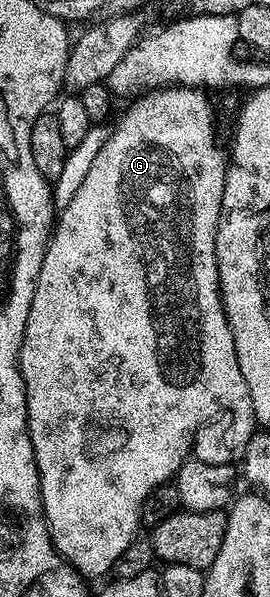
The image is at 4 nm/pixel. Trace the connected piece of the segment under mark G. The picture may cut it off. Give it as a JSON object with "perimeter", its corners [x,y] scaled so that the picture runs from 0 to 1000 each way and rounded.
{"perimeter":[[[630,141],[607,147],[556,151],[511,162],[507,171],[448,199],[433,204],[433,213],[415,213],[396,241],[352,261],[352,275],[322,286],[322,296],[307,300],[307,308],[293,313],[293,322],[263,328],[248,343],[222,347],[219,357],[204,365],[204,377],[189,387],[181,410],[167,415],[159,442],[144,456],[144,469],[130,476],[130,496],[115,503],[115,523],[100,523],[100,549],[93,551],[93,568],[78,578],[78,588],[63,598],[63,618],[78,623],[78,637],[93,652],[93,677],[100,680],[100,717],[115,730],[115,750],[130,760],[130,777],[144,791],[144,817],[152,819],[152,849],[167,859],[167,874],[181,881],[181,896],[196,906],[196,915],[211,926],[319,972],[341,968],[385,970],[415,956],[426,938],[470,920],[470,911],[511,899],[515,883],[522,881],[522,853],[530,838],[574,817],[615,812],[652,796],[656,786],[685,776],[704,765],[715,752],[715,732],[726,720],[781,698],[819,692],[819,685],[856,680],[863,685],[889,687],[896,698],[933,695],[937,678],[930,663],[915,650],[915,637],[900,637],[900,623],[885,623],[885,603],[870,596],[870,570],[856,563],[848,538],[833,529],[833,518],[819,509],[819,479],[804,474],[804,424],[796,422],[796,402],[804,400],[804,377],[819,367],[819,343],[826,342],[826,315],[833,313],[833,288],[841,283],[841,258],[804,246],[804,211],[789,206],[789,178],[774,173],[774,164],[756,149],[726,144],[670,144]]]}

